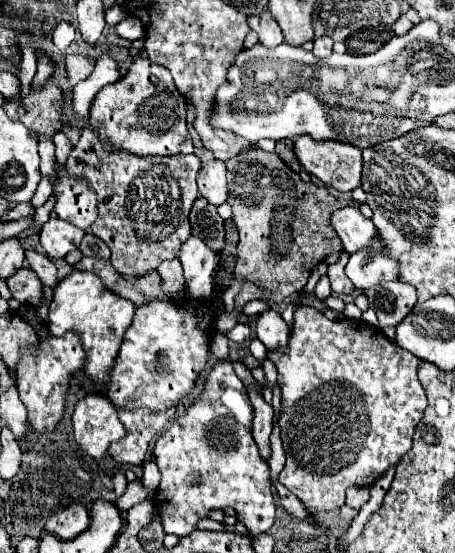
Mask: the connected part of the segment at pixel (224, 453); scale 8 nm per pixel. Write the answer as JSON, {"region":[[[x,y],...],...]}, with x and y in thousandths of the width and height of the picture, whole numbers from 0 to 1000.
{"region":[[[477,653],[451,685],[451,703],[424,732],[380,761],[380,769],[345,794],[336,823],[358,859],[354,877],[341,892],[341,920],[354,931],[363,964],[411,971],[437,939],[455,935],[468,920],[512,917],[521,939],[543,953],[547,967],[582,964],[604,942],[604,910],[596,895],[596,870],[591,870],[591,841],[578,837],[569,812],[552,787],[552,729],[534,703],[530,685],[516,678],[508,653]]]}

